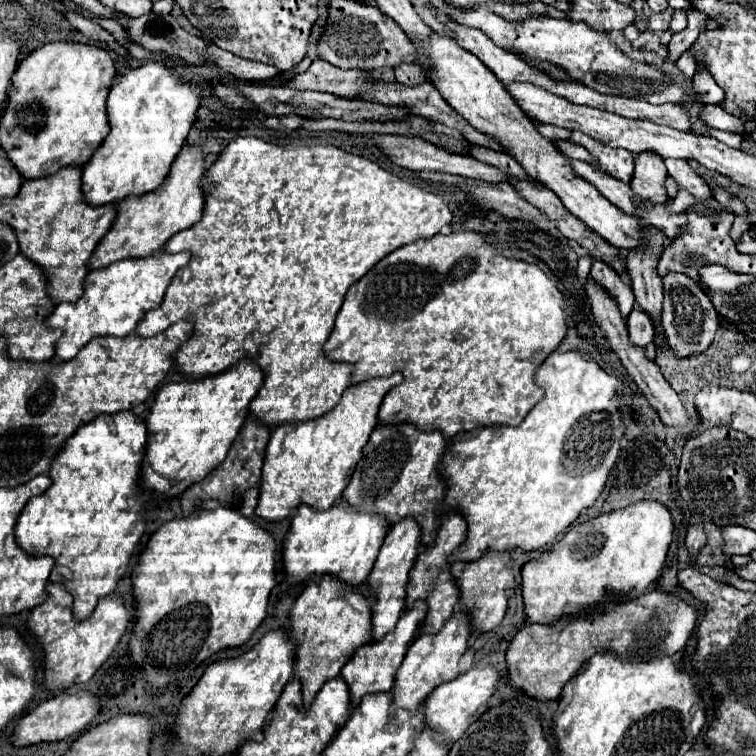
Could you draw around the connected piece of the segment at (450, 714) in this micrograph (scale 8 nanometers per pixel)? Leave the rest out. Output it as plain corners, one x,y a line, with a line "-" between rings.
473,666
469,672
465,672
463,676
457,676
451,682
441,684
439,688
435,688
425,704
423,704
423,714
425,714
425,728
431,728
435,732
435,738
443,744
453,744
457,742
463,732
479,720
479,716
489,708
489,698
493,696
495,688
499,682
499,674
495,672
495,668
487,666
487,668
477,668

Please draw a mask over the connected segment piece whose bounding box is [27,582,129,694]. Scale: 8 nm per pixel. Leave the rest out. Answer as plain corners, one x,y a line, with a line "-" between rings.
49,582
47,600
39,604
27,620
27,628
31,630
31,634
39,640
43,648
45,688
51,694
63,692
69,686
87,682
101,668
101,664
109,658
109,654
115,650
117,642
121,640
129,624
129,612
123,606
123,600
115,594
99,600
95,612
83,622
73,620
71,606
73,606
73,598
67,592
67,588
63,584

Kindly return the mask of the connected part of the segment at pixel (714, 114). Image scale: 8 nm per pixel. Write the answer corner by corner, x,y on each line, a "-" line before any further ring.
701,106
699,116
701,116
703,124
707,124
707,126
711,126
711,128
731,130
731,132
739,132
741,136
749,136
749,134
743,132
745,124
743,124
739,118
727,114
721,106

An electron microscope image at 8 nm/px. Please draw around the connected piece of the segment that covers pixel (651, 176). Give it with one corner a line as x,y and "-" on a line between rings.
641,152
635,156
635,174
631,180
631,188
637,194
637,204
643,200
651,200
651,206
663,204
667,200
665,190
665,164
653,152

